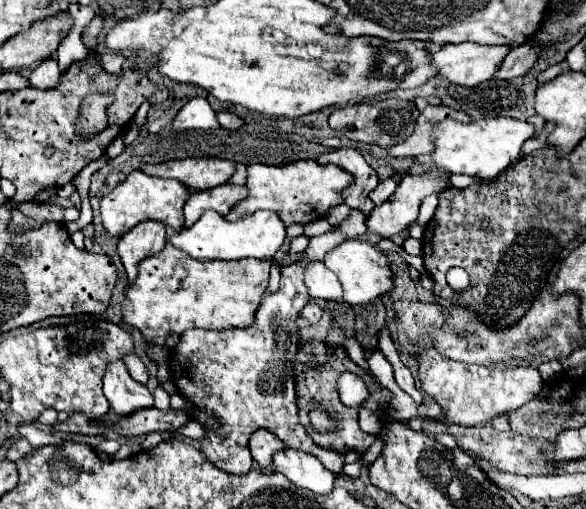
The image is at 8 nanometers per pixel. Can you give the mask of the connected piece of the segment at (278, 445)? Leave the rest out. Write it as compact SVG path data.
M259 429L259 431L255 431L255 433L251 435L251 439L249 439L249 449L251 449L253 459L255 459L261 467L273 471L273 455L275 455L277 451L285 449L285 445L283 445L281 439L277 439L277 435L273 435L271 431Z

